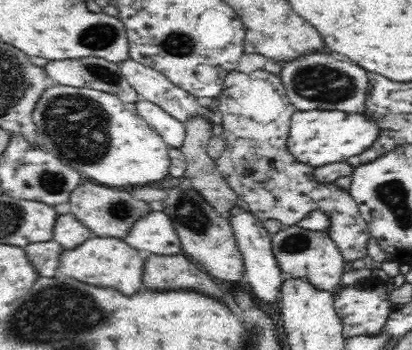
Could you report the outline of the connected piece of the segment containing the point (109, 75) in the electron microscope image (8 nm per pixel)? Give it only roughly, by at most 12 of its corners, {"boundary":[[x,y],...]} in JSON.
{"boundary":[[87,57],[49,62],[59,85],[141,98],[118,64]]}

